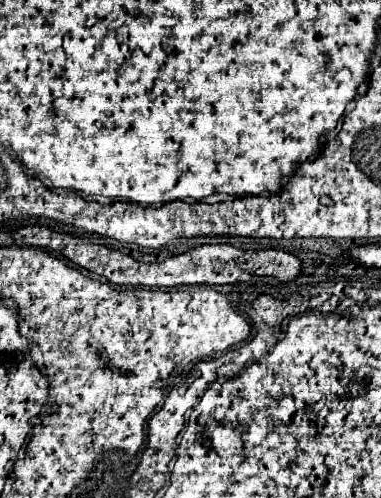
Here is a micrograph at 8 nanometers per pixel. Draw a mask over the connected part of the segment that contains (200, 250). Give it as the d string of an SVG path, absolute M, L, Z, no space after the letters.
M30 225L22 227L22 237L18 237L18 245L24 247L42 247L56 251L70 259L72 263L104 275L110 283L116 285L144 285L144 287L178 287L178 285L228 285L228 283L242 283L250 277L274 277L278 281L292 281L302 273L302 263L292 253L278 251L278 249L262 249L262 251L240 251L232 245L200 245L196 249L190 249L182 255L168 257L162 263L138 263L128 255L122 255L120 251L88 243L84 239L56 233L42 225Z

